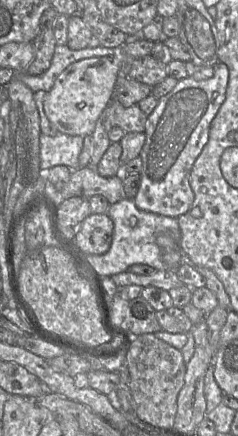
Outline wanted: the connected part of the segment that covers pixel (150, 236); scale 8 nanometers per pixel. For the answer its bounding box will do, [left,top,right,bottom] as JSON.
[85,198,180,277]

